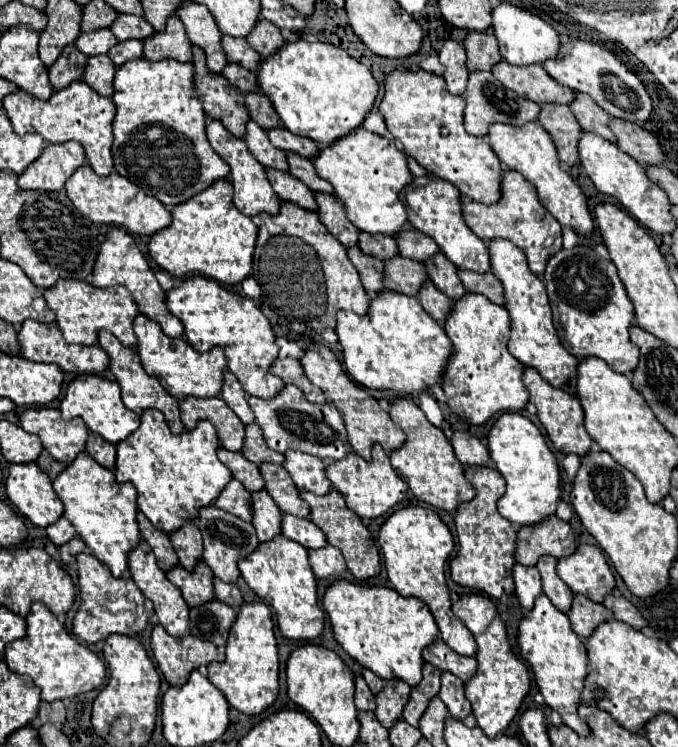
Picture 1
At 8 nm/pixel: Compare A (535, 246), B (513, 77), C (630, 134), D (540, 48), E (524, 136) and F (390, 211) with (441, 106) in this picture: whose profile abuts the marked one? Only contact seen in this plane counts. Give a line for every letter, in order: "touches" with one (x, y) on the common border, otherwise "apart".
A: touches (485, 202)
B: apart
C: apart
D: apart
E: touches (494, 152)
F: touches (397, 144)

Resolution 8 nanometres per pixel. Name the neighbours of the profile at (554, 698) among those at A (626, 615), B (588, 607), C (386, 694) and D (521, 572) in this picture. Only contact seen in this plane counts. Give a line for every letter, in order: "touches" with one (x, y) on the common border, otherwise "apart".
A: apart
B: touches (571, 627)
C: apart
D: touches (532, 604)

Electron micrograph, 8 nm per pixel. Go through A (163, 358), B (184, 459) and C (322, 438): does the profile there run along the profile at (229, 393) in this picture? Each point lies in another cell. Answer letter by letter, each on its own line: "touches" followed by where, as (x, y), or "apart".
A: touches (222, 382)
B: apart
C: touches (250, 408)

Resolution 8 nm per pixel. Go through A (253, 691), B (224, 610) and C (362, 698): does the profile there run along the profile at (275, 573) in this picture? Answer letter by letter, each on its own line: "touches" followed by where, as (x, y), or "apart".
A: touches (272, 614)
B: apart
C: apart

